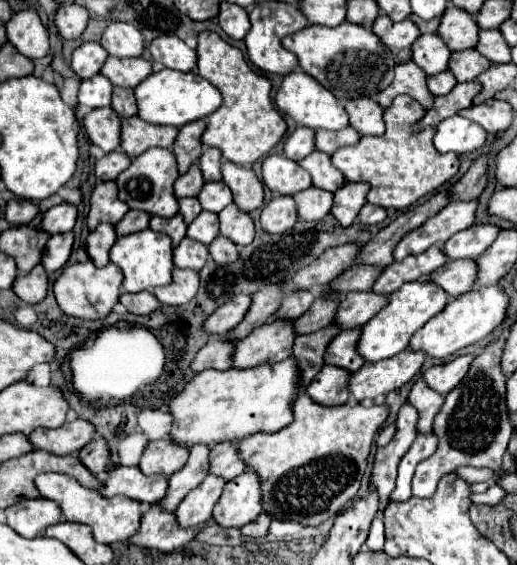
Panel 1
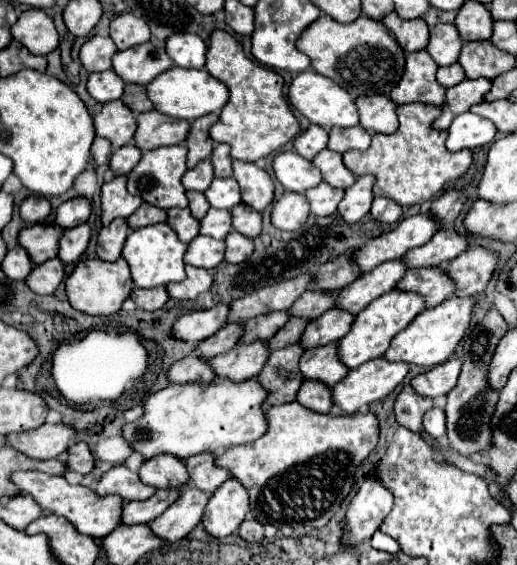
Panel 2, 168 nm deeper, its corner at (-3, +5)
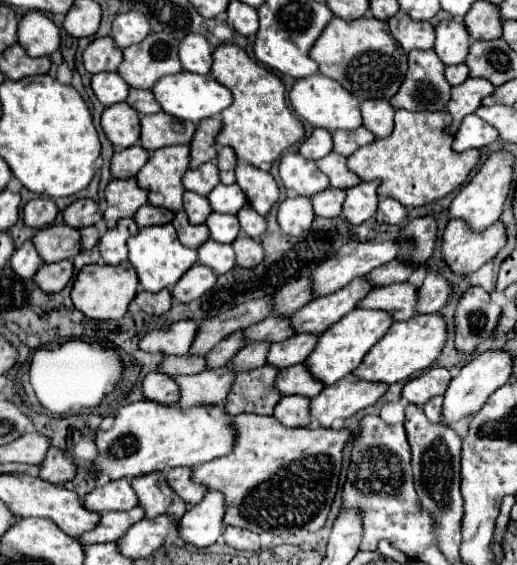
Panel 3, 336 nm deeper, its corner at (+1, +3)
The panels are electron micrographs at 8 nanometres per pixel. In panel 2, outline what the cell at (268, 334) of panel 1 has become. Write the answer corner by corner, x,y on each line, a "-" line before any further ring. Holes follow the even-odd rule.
254,341
250,345
236,345
228,353
208,361
208,365
216,377
240,383
256,377
264,367
268,355
270,351
266,347
266,341

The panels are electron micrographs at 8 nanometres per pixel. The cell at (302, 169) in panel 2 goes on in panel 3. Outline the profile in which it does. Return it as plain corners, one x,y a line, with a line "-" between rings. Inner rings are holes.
286,153
280,159
280,179
290,193
304,197
324,191
330,185
328,177
316,167
316,163
298,153

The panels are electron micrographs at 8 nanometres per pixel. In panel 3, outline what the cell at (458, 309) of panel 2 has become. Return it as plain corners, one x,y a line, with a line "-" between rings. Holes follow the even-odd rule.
442,313
414,315
408,321
396,321
388,329
388,335
384,335
384,339
380,339
376,347
372,347
368,357
364,357
364,363
356,367
354,375
366,381
384,381
388,385
412,377
414,373
420,373
436,363
436,359
444,349
446,337
448,337
448,325

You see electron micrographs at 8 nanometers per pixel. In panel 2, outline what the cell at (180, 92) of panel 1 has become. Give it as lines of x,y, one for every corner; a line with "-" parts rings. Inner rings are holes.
172,67
164,75
156,77
152,83
148,83
146,89
148,89
148,97
154,103
156,111
160,111
168,117
186,119
190,123
202,115
222,111
222,107
228,103
228,97
230,97
228,87
224,83
220,83
218,79
214,79
206,69

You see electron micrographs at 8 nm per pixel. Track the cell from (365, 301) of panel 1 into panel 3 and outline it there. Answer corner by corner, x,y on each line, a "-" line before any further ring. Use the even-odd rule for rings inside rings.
296,333
286,341
274,343
268,353
268,363
284,369
296,363
302,363
316,347
320,333

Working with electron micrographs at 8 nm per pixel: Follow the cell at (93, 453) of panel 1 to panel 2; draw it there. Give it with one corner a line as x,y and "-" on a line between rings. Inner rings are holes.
74,443
66,451
66,469
88,475
94,469
94,455
86,443

